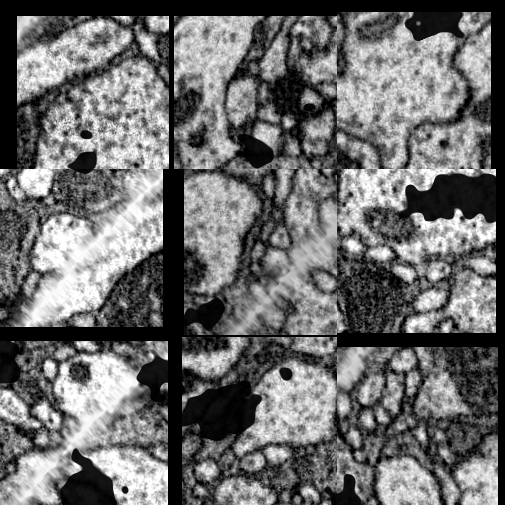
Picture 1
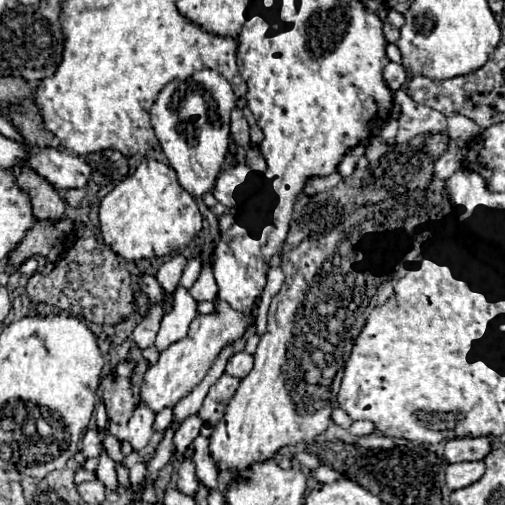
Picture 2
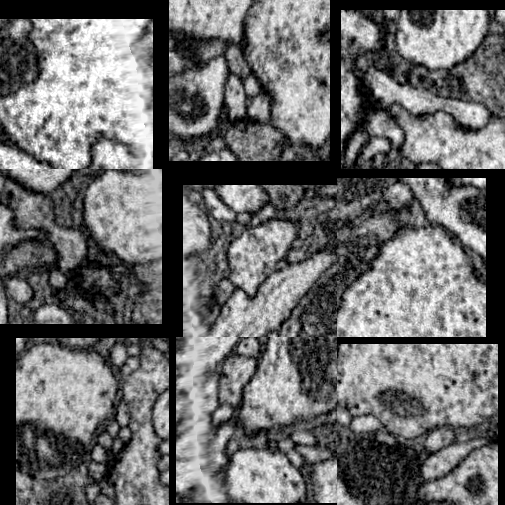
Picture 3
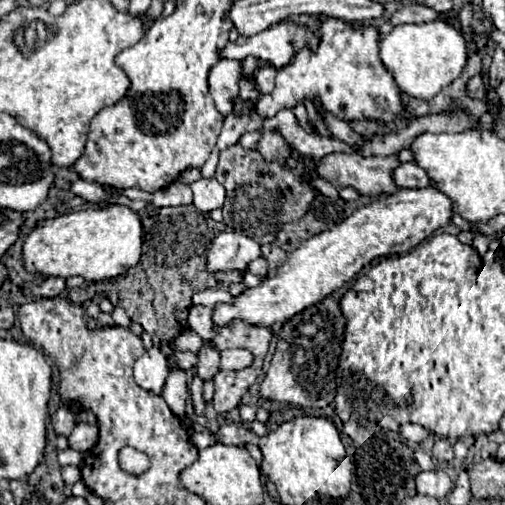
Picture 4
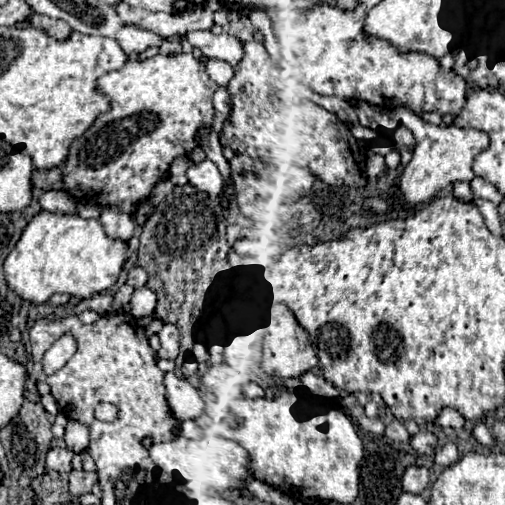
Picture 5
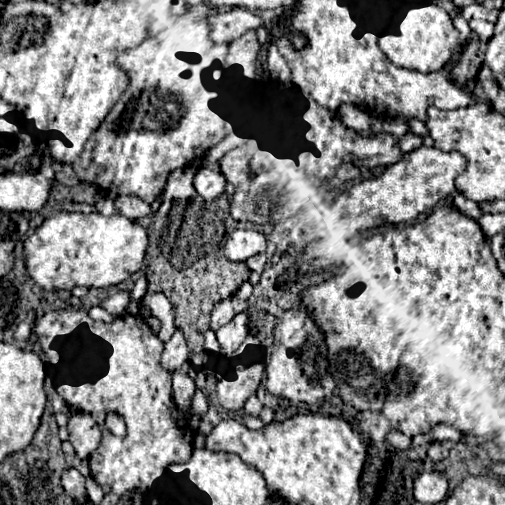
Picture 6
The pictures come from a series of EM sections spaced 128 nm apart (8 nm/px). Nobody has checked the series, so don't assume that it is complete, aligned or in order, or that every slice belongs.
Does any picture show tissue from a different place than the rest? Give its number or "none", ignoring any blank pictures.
none

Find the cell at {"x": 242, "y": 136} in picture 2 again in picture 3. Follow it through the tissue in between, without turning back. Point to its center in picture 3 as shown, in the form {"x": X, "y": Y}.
{"x": 235, "y": 97}

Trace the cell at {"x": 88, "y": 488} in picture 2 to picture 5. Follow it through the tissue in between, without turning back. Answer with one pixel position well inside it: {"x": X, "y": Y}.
{"x": 58, "y": 459}

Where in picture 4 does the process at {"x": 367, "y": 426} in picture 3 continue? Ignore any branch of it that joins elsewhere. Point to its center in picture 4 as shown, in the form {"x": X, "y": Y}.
{"x": 412, "y": 433}

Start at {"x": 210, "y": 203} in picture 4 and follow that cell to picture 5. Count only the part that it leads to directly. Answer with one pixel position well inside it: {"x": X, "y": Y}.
{"x": 205, "y": 176}

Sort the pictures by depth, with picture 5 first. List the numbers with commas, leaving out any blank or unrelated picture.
5, 6, 4, 1, 3, 2

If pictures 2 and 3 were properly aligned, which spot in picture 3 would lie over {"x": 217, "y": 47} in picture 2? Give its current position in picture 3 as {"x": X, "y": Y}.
{"x": 214, "y": 36}

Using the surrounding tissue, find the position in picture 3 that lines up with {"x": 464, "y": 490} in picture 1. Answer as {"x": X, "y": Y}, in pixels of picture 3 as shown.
{"x": 304, "y": 475}

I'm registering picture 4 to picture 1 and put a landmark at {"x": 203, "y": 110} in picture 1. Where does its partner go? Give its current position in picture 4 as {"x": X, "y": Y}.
{"x": 194, "y": 102}

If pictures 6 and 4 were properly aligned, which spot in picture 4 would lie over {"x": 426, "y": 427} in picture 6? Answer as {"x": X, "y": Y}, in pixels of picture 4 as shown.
{"x": 425, "y": 420}

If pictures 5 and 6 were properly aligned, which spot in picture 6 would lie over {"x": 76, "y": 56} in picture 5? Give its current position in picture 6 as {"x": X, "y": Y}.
{"x": 77, "y": 42}

